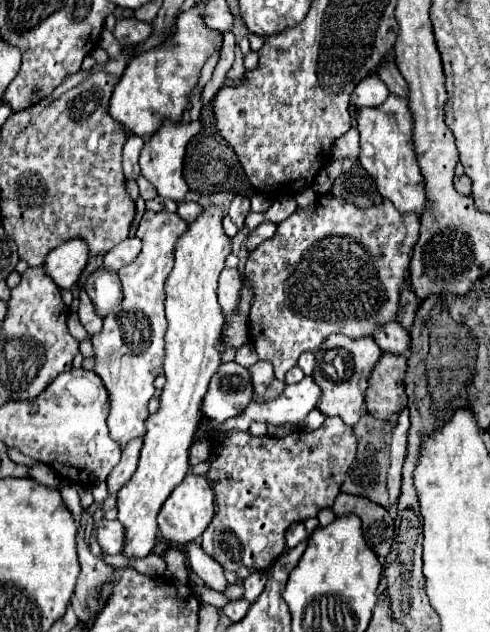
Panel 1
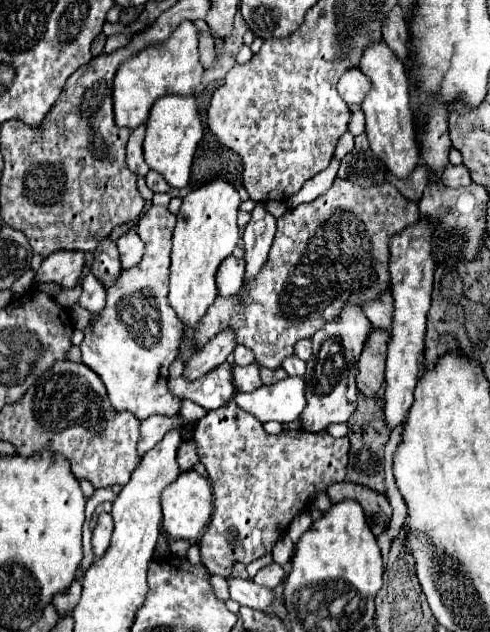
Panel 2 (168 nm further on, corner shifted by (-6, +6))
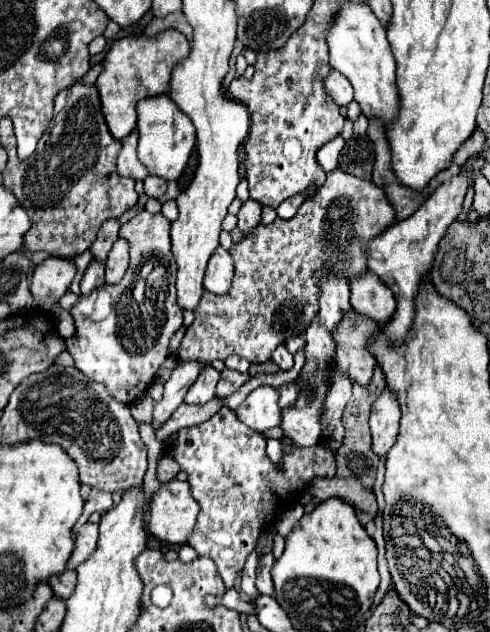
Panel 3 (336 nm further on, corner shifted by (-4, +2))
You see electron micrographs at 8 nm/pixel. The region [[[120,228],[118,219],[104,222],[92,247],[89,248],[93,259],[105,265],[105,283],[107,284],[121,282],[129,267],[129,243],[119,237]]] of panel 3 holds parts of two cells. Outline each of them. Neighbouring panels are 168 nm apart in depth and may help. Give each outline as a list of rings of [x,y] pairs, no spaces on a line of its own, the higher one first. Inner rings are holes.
[[[118,219],[104,222],[104,225],[100,227],[96,240],[92,243],[92,247],[89,248],[94,260],[101,262],[103,265],[106,264],[110,249],[119,237],[120,228],[121,224]]]
[[[121,237],[112,245],[105,264],[105,283],[116,284],[124,279],[130,262],[129,243]]]

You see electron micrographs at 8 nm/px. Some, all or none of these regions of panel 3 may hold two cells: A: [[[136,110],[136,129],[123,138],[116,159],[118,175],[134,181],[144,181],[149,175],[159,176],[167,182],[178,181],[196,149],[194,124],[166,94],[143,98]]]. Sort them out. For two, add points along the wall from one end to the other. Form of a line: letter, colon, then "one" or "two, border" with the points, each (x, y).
A: two, border (136, 128), (138, 135), (136, 154), (149, 174)

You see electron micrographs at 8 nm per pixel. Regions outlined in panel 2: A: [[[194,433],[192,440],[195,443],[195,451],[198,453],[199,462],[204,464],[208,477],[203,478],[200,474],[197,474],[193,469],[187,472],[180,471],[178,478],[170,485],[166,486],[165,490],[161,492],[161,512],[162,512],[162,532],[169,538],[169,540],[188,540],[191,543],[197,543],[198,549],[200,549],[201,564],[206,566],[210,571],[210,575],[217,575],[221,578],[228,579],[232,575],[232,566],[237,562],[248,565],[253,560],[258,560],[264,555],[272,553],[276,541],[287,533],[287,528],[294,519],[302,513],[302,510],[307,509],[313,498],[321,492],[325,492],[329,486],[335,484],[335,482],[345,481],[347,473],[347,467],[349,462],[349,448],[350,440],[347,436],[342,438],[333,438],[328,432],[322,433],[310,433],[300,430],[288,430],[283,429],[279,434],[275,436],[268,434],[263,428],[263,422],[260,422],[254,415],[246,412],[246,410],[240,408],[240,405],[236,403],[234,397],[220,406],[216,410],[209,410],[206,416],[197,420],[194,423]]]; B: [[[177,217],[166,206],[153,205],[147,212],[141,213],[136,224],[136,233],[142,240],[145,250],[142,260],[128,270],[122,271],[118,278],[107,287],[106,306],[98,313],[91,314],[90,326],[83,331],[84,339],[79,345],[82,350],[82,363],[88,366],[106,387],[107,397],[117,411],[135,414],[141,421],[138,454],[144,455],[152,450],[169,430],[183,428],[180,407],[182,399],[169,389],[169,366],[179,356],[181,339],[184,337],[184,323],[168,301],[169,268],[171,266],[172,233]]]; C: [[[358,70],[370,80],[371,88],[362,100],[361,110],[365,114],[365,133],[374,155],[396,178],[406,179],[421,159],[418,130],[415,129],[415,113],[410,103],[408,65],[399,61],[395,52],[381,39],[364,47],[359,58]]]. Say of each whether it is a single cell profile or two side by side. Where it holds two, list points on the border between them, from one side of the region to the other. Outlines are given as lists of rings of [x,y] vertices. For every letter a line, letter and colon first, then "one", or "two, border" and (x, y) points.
A: two, border (207, 478), (212, 494), (212, 510), (206, 527), (197, 542)
B: two, border (178, 414), (153, 414), (141, 421)
C: one

